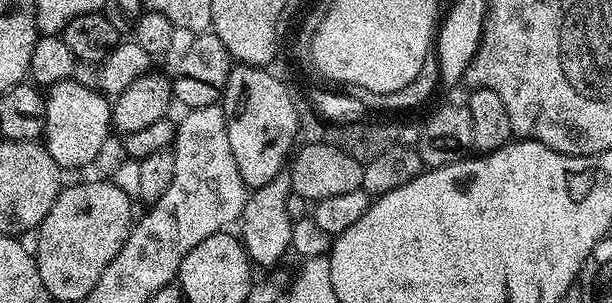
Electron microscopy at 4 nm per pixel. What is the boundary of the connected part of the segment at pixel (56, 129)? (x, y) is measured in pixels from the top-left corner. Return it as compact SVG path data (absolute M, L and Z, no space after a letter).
M73 79L49 86L46 99L44 144L59 169L81 171L96 160L100 147L112 135L111 102L98 89L89 89Z

